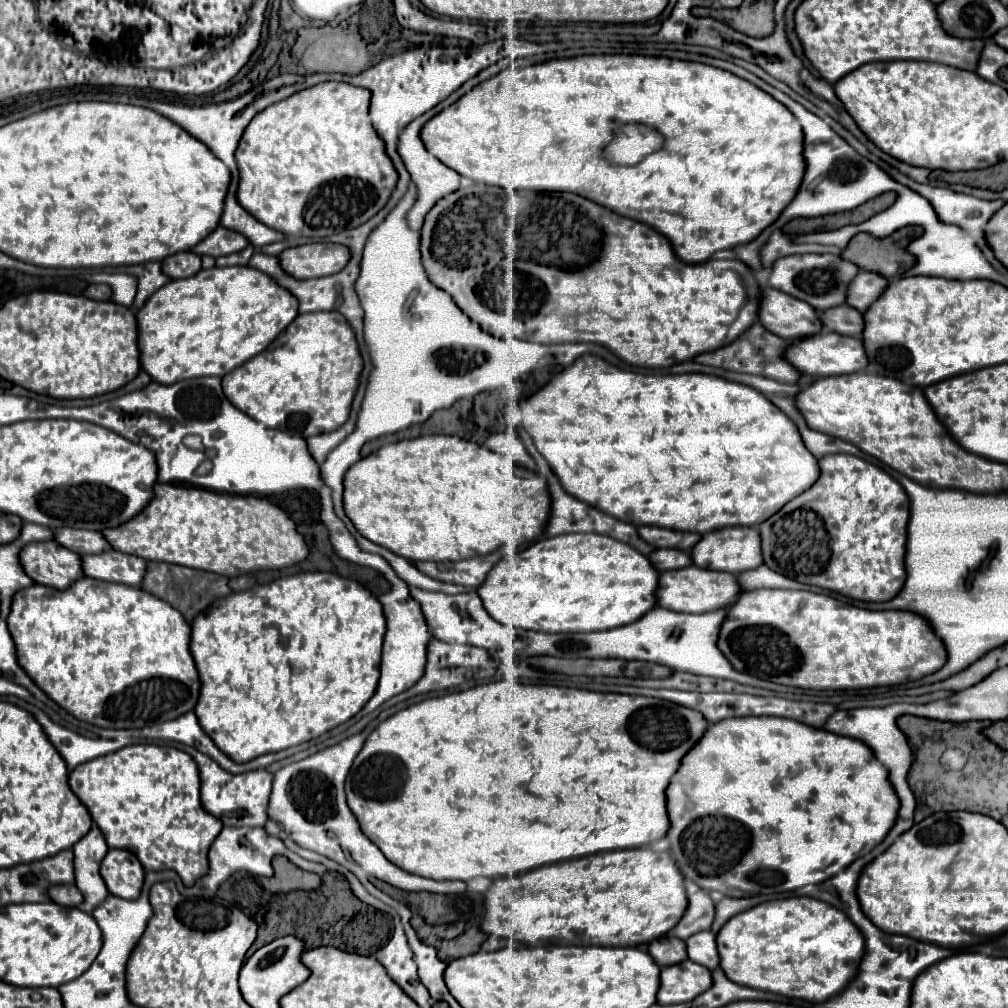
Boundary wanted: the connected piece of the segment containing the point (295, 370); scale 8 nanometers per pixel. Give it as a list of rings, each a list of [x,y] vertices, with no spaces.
[[[300,313],[264,353],[228,373],[222,389],[230,403],[252,419],[308,439],[348,421],[362,369],[356,333],[340,313]]]

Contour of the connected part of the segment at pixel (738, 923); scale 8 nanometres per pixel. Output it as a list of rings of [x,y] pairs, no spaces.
[[[788,897],[788,899],[774,899],[760,903],[744,913],[734,915],[716,935],[718,953],[720,953],[720,967],[724,969],[726,977],[748,985],[752,989],[772,991],[784,997],[804,999],[804,1001],[826,1001],[840,993],[852,977],[856,977],[860,967],[860,957],[864,957],[864,937],[848,921],[846,913],[840,913],[836,907],[812,899],[812,897]]]

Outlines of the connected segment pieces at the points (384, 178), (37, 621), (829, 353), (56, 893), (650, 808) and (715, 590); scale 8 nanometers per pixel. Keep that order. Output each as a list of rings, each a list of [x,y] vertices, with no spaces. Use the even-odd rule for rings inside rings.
[[[328,81],[328,83],[318,83],[314,87],[308,87],[304,91],[298,91],[292,97],[278,101],[278,103],[270,105],[268,109],[264,109],[262,113],[258,113],[254,117],[254,121],[246,127],[244,137],[240,139],[240,145],[236,151],[236,161],[238,161],[238,169],[240,169],[240,187],[238,187],[240,205],[250,215],[254,215],[258,221],[266,223],[268,227],[272,227],[280,233],[286,233],[286,235],[302,235],[302,237],[330,237],[344,229],[356,229],[362,223],[366,223],[368,219],[372,219],[388,203],[388,199],[396,187],[398,173],[392,165],[392,159],[386,153],[386,145],[384,145],[382,137],[378,135],[378,131],[374,129],[374,125],[370,121],[370,97],[372,97],[372,93],[364,87]]]
[[[82,577],[68,589],[52,589],[46,585],[32,585],[14,595],[12,601],[12,611],[8,617],[8,629],[12,633],[12,639],[16,643],[16,655],[18,663],[22,669],[32,677],[34,683],[40,685],[40,689],[54,699],[60,707],[64,707],[68,713],[72,713],[76,719],[98,725],[98,727],[112,727],[112,729],[130,729],[130,727],[146,727],[154,723],[164,723],[166,719],[170,721],[172,717],[180,717],[188,711],[192,711],[198,703],[200,697],[200,677],[196,671],[196,663],[190,653],[190,625],[186,619],[172,609],[166,601],[160,601],[158,597],[152,597],[150,593],[144,593],[144,589],[138,587],[128,587],[122,583],[104,583],[92,577]]]
[[[822,331],[816,337],[806,337],[800,341],[794,341],[792,347],[788,347],[786,359],[800,369],[800,373],[818,375],[818,377],[830,377],[830,375],[850,375],[856,371],[864,371],[868,365],[868,357],[864,351],[862,339],[856,337],[844,337],[832,331]]]
[[[52,885],[48,895],[54,903],[60,903],[64,907],[78,907],[84,901],[84,897],[76,885]]]
[[[502,679],[496,683],[472,687],[468,691],[426,699],[382,721],[366,739],[346,777],[348,807],[356,815],[360,829],[366,833],[366,837],[374,845],[378,845],[378,849],[388,861],[392,861],[404,871],[428,879],[460,881],[470,881],[474,877],[514,877],[548,863],[578,859],[600,851],[646,847],[666,837],[670,829],[666,809],[666,787],[676,775],[676,769],[680,769],[682,757],[696,745],[696,741],[700,741],[706,729],[708,721],[702,713],[696,713],[696,709],[688,709],[672,701],[660,701],[654,697],[640,695],[594,693],[556,685],[522,685],[518,681]]]
[[[690,565],[684,569],[660,573],[660,585],[656,597],[658,597],[658,605],[664,609],[672,609],[680,613],[710,613],[716,609],[730,607],[740,593],[742,593],[740,583],[732,573],[720,573],[714,569],[700,569],[696,565]]]

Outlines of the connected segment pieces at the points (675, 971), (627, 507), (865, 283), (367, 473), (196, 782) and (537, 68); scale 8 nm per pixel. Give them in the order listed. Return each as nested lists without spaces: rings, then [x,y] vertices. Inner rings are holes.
[[[690,959],[676,965],[668,965],[660,973],[658,1003],[674,1005],[692,1001],[692,997],[704,993],[708,985],[712,985],[712,973]]]
[[[582,355],[578,357],[570,367],[566,367],[562,373],[558,373],[544,389],[540,389],[536,395],[526,399],[522,403],[522,423],[520,423],[528,435],[534,439],[536,449],[542,453],[542,457],[548,461],[552,471],[558,475],[562,487],[578,497],[580,501],[586,501],[588,505],[618,517],[620,521],[638,523],[638,525],[658,525],[666,529],[676,531],[692,531],[692,533],[708,533],[714,529],[730,527],[730,525],[760,525],[760,521],[766,521],[776,513],[776,509],[784,507],[792,497],[798,497],[816,481],[820,475],[820,465],[816,465],[818,457],[812,457],[808,449],[804,449],[804,441],[800,441],[800,433],[796,433],[796,425],[792,425],[790,417],[784,417],[776,405],[772,405],[762,393],[756,393],[756,389],[748,385],[740,385],[734,381],[726,381],[716,375],[704,375],[704,373],[682,373],[682,375],[642,375],[632,373],[626,369],[620,369],[606,359],[598,355]]]
[[[860,271],[848,289],[848,305],[866,311],[888,287],[888,279],[874,271]]]
[[[424,435],[382,447],[360,459],[344,477],[344,509],[370,541],[410,561],[460,561],[500,547],[518,549],[544,537],[548,487],[540,473],[512,465],[504,455],[454,435]]]
[[[128,745],[116,753],[98,757],[96,761],[86,761],[70,773],[70,789],[86,805],[94,823],[106,837],[108,847],[132,851],[146,871],[172,869],[180,875],[186,887],[194,885],[200,877],[208,873],[208,851],[218,833],[222,831],[222,821],[204,811],[200,803],[200,771],[196,761],[174,747],[162,745]]]
[[[582,55],[572,59],[552,59],[542,65],[532,65],[524,69],[506,67],[496,77],[480,83],[472,91],[468,91],[464,97],[460,97],[454,105],[432,117],[420,131],[420,137],[426,145],[426,149],[438,157],[442,163],[458,171],[462,177],[482,181],[486,185],[496,185],[502,189],[532,189],[532,191],[570,191],[582,197],[588,197],[590,201],[596,201],[598,205],[604,205],[624,217],[642,221],[650,227],[654,227],[658,233],[666,235],[676,251],[676,255],[686,263],[700,263],[710,259],[716,251],[722,249],[734,249],[740,245],[746,245],[754,241],[766,227],[770,227],[780,213],[790,205],[790,201],[800,191],[804,173],[806,173],[806,159],[804,159],[804,133],[800,129],[800,123],[796,117],[780,105],[776,99],[772,99],[762,89],[756,89],[756,85],[728,73],[716,67],[708,67],[704,63],[694,61],[680,61],[680,59],[668,59],[668,57],[642,57],[642,55]],[[620,123],[644,123],[654,127],[656,131],[666,137],[664,149],[650,153],[634,167],[616,167],[602,159],[604,145],[612,139],[612,133],[616,125]]]

